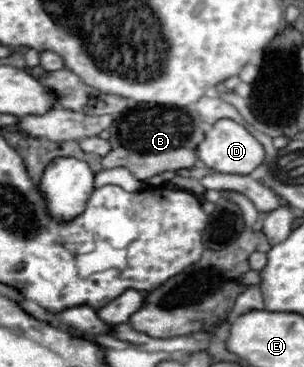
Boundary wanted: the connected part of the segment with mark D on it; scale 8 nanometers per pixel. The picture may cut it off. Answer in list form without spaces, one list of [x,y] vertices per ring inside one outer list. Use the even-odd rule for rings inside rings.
[[[231,119],[217,121],[207,133],[203,143],[197,147],[197,157],[211,169],[219,173],[235,173],[235,175],[249,175],[253,169],[257,169],[265,161],[265,149],[263,145],[239,123]]]

